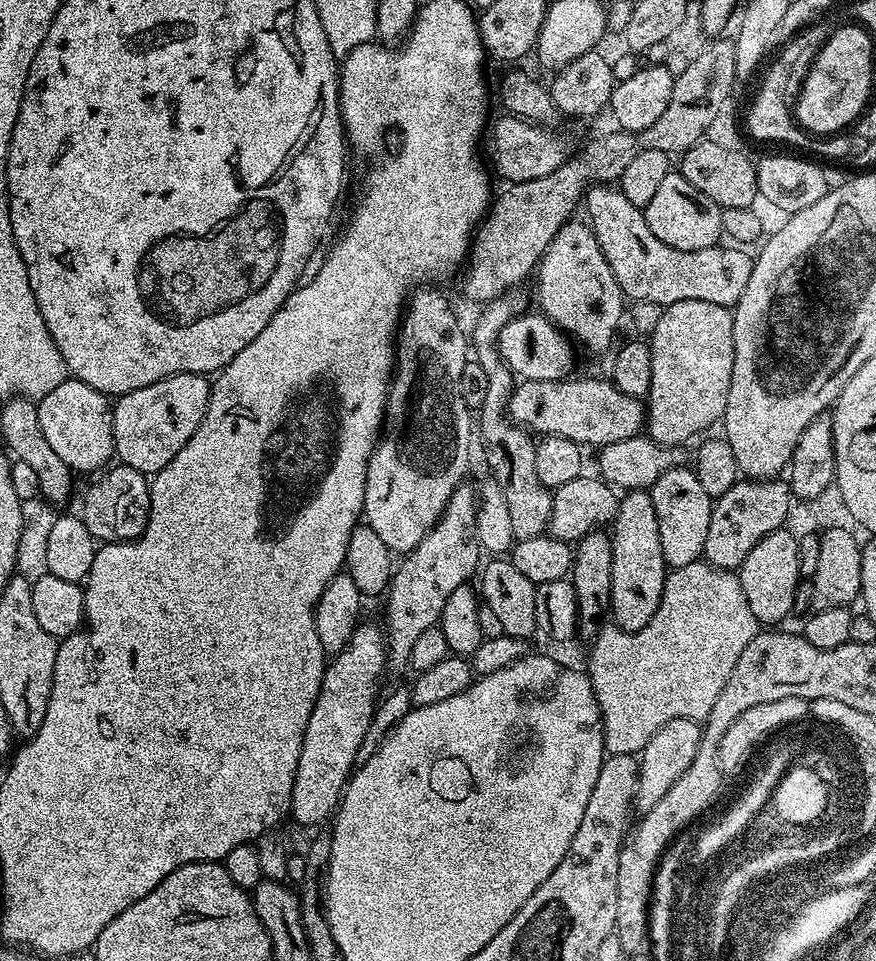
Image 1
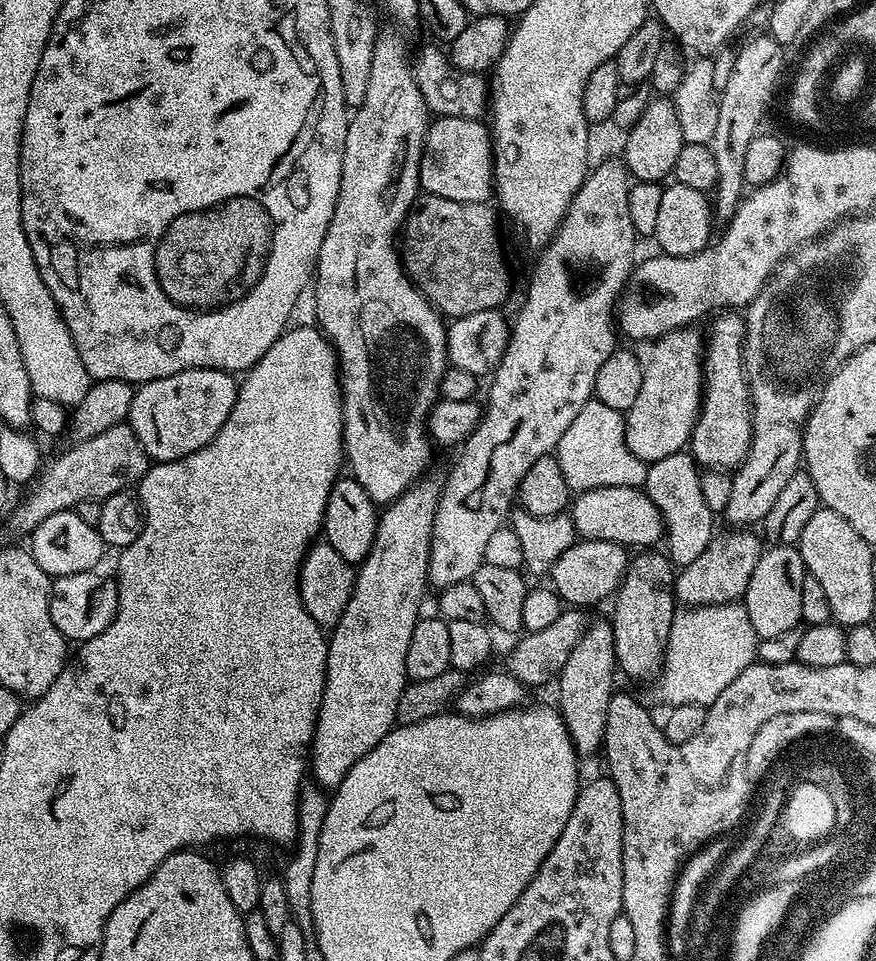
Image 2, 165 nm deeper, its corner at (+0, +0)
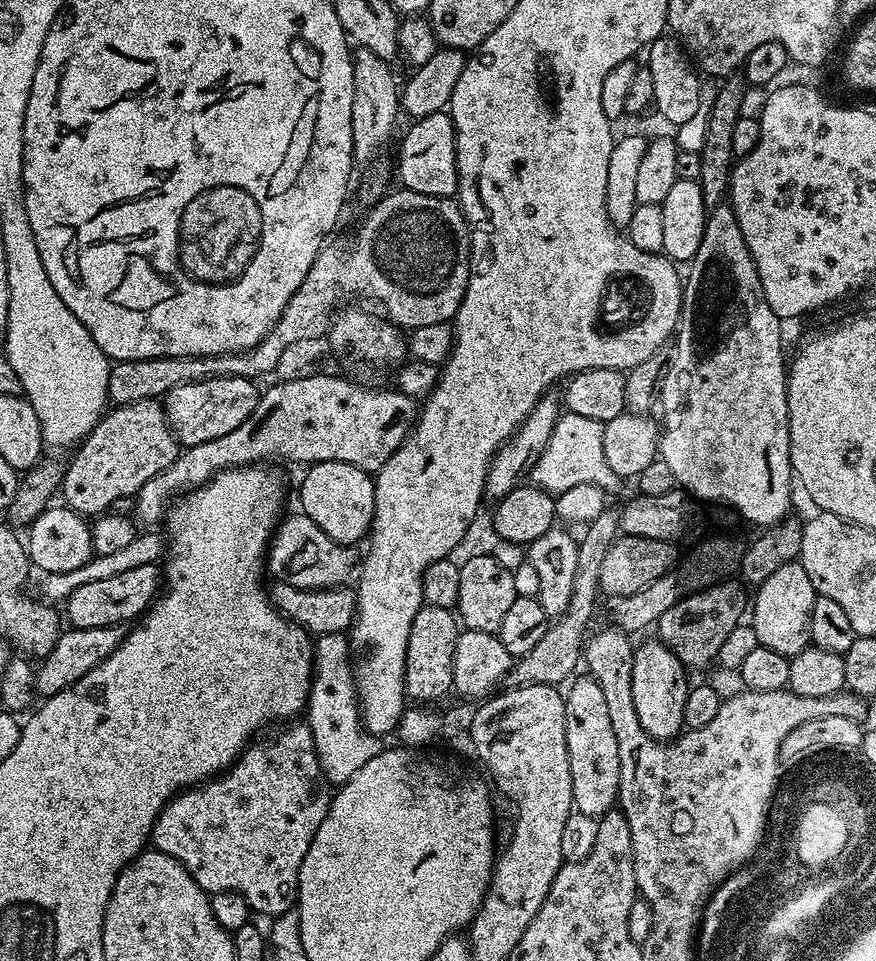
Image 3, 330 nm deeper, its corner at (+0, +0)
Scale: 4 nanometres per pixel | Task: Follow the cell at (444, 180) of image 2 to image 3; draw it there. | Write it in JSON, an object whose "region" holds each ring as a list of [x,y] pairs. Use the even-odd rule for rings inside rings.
{"region":[[[447,111],[426,114],[413,119],[400,144],[400,161],[396,168],[400,171],[400,184],[411,192],[431,196],[457,195],[460,183],[456,169],[456,131],[451,115]]]}

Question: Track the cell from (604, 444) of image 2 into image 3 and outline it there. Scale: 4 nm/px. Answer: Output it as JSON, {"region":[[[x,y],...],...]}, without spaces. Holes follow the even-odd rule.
{"region":[[[565,411],[550,434],[550,442],[546,442],[542,454],[530,469],[531,483],[553,494],[570,490],[570,486],[583,484],[596,484],[599,488],[611,490],[618,484],[618,477],[610,470],[605,451],[602,450],[603,428],[604,425],[599,420],[582,418],[582,414]]]}

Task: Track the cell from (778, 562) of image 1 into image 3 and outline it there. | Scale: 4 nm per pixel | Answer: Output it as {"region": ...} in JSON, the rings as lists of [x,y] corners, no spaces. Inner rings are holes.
{"region":[[[791,562],[778,567],[765,581],[755,589],[756,601],[750,604],[750,626],[756,635],[756,643],[768,647],[780,655],[794,657],[809,647],[810,637],[807,633],[810,622],[810,610],[814,610],[817,595],[810,574],[799,562]]]}

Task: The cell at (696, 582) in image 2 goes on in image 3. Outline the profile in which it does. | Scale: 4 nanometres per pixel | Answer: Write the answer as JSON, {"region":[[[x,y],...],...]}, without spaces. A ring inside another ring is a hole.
{"region":[[[729,578],[727,580],[721,580],[719,584],[711,584],[710,587],[702,589],[700,592],[691,592],[689,596],[686,598],[682,598],[677,604],[674,606],[670,606],[670,610],[666,610],[666,614],[662,614],[662,618],[658,621],[656,621],[654,628],[655,631],[660,631],[658,633],[658,639],[661,644],[665,644],[671,652],[674,653],[676,657],[678,657],[681,662],[684,663],[685,669],[693,670],[692,668],[704,668],[707,666],[708,663],[715,661],[717,657],[719,657],[720,651],[722,650],[722,642],[726,642],[726,638],[730,638],[730,634],[734,629],[738,627],[738,625],[741,623],[740,620],[743,618],[745,619],[746,616],[746,600],[744,604],[744,589],[745,585],[743,583],[738,582],[738,584],[735,584],[735,579]]]}

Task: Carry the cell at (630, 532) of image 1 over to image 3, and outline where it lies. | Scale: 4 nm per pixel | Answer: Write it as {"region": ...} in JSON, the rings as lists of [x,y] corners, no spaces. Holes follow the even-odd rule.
{"region":[[[659,639],[644,640],[632,649],[630,690],[634,710],[642,730],[653,740],[667,742],[681,735],[686,714],[686,694],[690,687],[684,663]]]}

